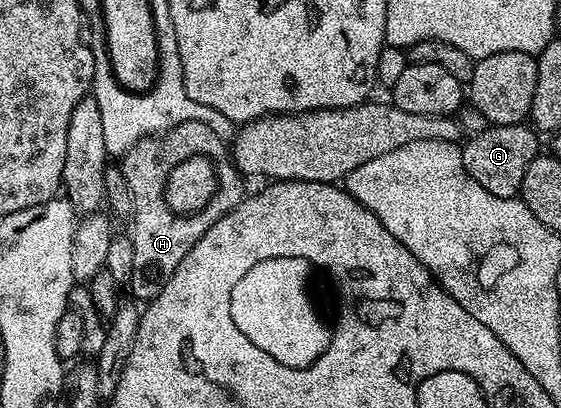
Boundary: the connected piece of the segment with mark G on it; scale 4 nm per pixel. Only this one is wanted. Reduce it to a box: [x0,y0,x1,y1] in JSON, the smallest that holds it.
[463,123,541,196]

